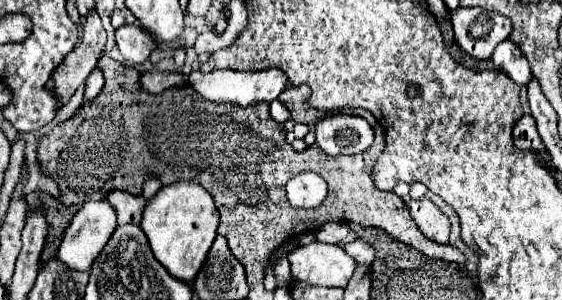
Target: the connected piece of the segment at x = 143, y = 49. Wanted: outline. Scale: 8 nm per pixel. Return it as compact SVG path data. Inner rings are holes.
M137 24L117 28L115 30L115 44L117 44L119 52L125 56L125 60L131 64L145 62L149 58L151 50L157 46L149 38L149 34Z

